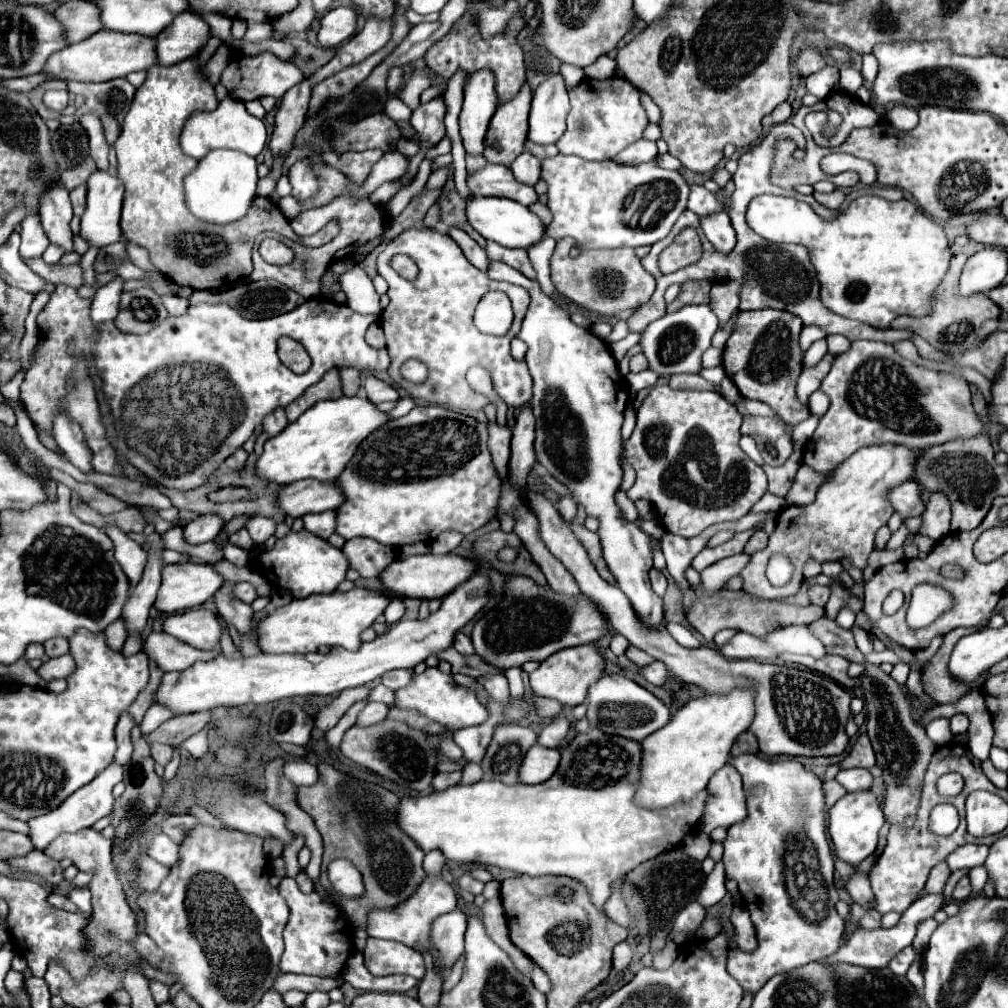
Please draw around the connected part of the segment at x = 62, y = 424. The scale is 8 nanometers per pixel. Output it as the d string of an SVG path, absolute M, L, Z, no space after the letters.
M58 415L54 419L54 441L58 443L58 447L66 453L66 459L70 463L74 463L80 471L90 471L90 461L92 461L92 451L86 445L84 433L80 429L78 423L74 423L72 419Z

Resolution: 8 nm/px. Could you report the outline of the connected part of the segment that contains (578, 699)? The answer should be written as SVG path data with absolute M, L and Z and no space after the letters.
M594 643L582 645L582 647L568 647L558 651L556 655L550 655L546 661L540 663L540 667L530 673L530 687L538 697L550 697L560 701L562 705L578 705L586 699L588 687L598 681L598 677L604 677L606 663L600 651L596 649Z

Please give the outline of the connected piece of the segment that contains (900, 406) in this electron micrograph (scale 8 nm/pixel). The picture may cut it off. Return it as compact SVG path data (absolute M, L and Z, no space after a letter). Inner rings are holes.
M854 341L846 353L834 357L832 369L824 377L820 391L830 397L830 409L820 419L810 443L806 443L802 459L808 467L812 467L816 473L822 475L830 473L838 463L842 463L846 457L856 453L856 449L870 445L892 443L892 445L906 445L910 449L924 449L932 445L942 445L946 441L988 435L984 423L978 419L972 407L970 385L962 377L946 371L920 367L914 361L900 357L894 351L894 347L888 343Z

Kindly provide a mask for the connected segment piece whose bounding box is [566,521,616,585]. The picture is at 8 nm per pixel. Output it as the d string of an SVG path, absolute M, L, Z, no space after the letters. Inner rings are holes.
M566 521L566 525L570 525L570 529L576 533L578 541L582 543L582 547L584 547L586 553L588 553L588 557L592 559L596 571L598 571L608 583L614 585L616 581L614 581L614 575L610 573L610 569L608 569L608 565L606 565L606 561L604 561L604 557L602 557L602 547L600 547L598 535L592 533L592 531L588 531L584 525L580 525L580 523L576 523L576 521Z

